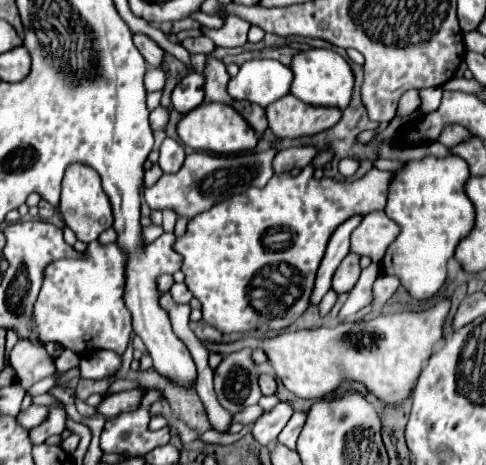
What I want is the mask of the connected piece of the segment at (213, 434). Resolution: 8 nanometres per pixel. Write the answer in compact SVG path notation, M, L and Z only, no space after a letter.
M252 424L244 427L238 434L220 434L216 430L206 430L204 434L198 436L198 440L202 440L204 444L232 444L236 440L240 440L242 436L245 436L250 432Z

